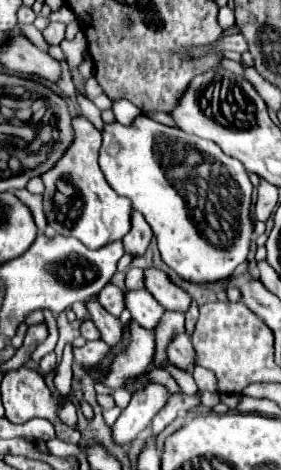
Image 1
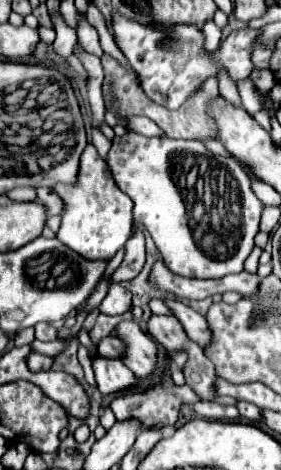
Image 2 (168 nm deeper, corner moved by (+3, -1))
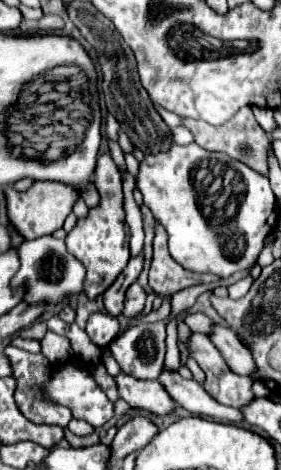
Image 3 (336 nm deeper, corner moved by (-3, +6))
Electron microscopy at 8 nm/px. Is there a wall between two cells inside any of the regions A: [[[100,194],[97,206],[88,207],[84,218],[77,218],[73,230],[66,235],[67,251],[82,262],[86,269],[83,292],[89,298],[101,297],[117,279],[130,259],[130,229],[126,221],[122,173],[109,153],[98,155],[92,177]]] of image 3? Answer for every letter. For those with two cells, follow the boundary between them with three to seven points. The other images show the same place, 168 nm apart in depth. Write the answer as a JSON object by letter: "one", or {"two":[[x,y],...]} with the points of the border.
{"A":"one"}

